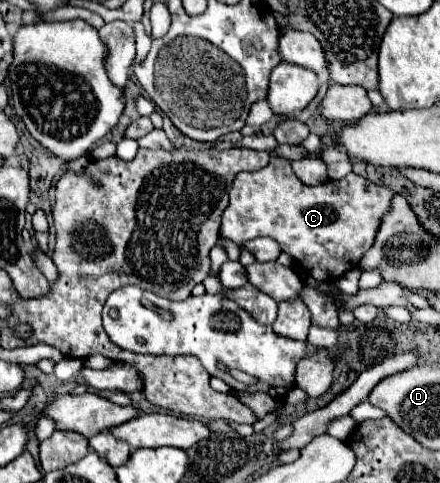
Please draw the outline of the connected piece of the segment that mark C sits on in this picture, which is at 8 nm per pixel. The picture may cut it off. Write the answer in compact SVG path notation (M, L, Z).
M272 155L264 169L236 175L220 233L236 245L254 237L270 237L314 279L332 283L356 267L372 247L376 227L384 211L388 211L392 195L388 187L374 185L356 173L314 187L304 185L286 159Z

